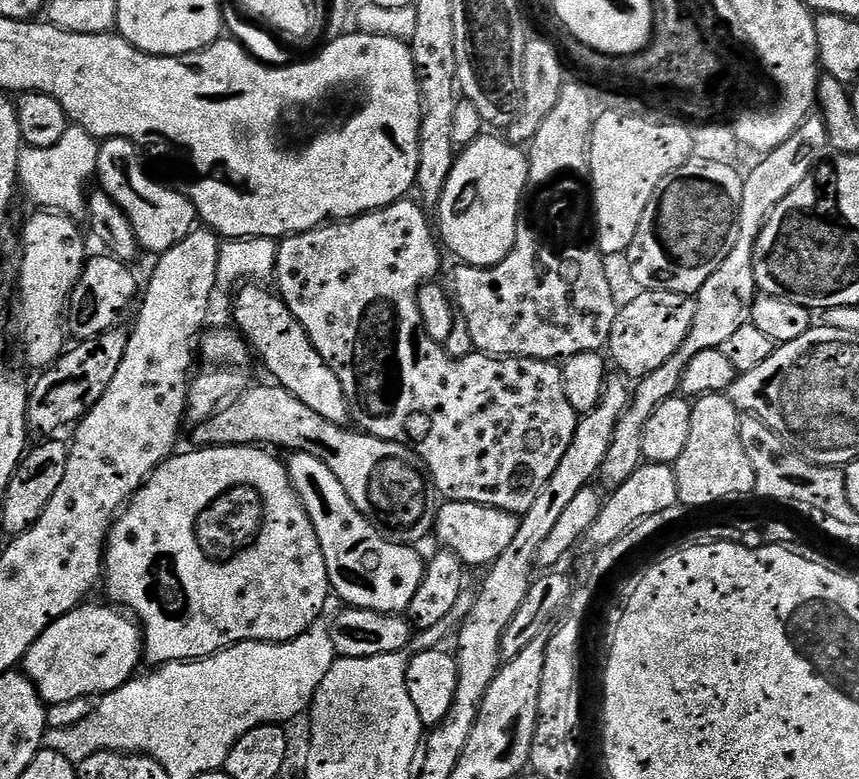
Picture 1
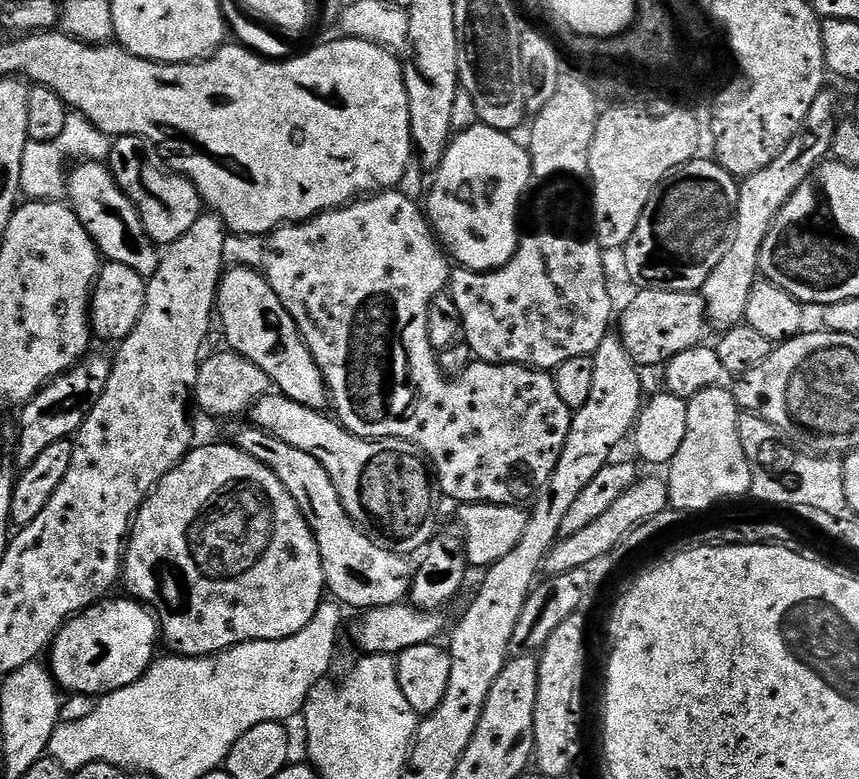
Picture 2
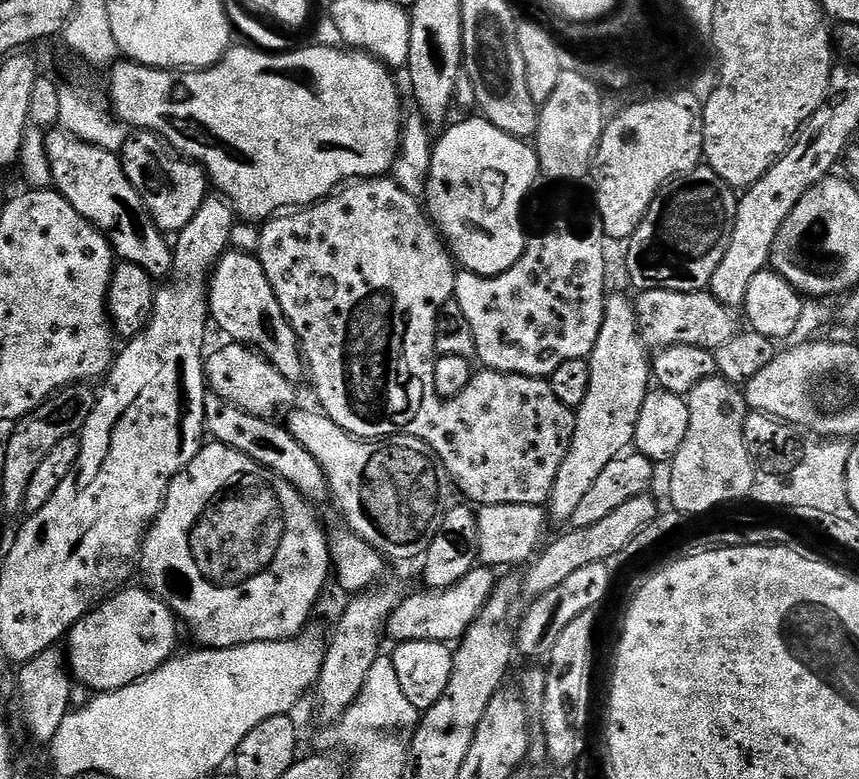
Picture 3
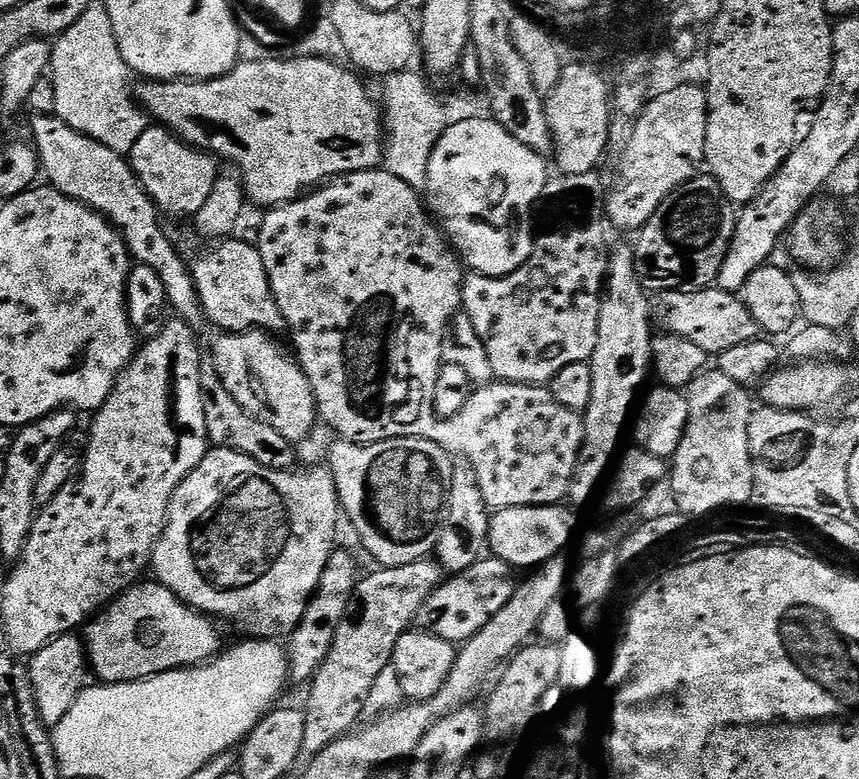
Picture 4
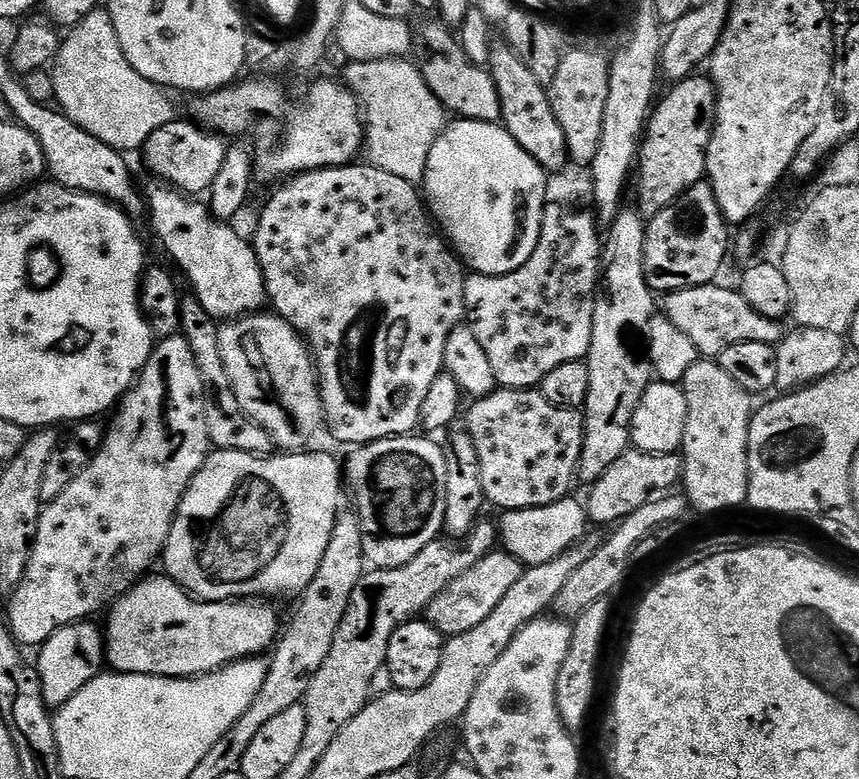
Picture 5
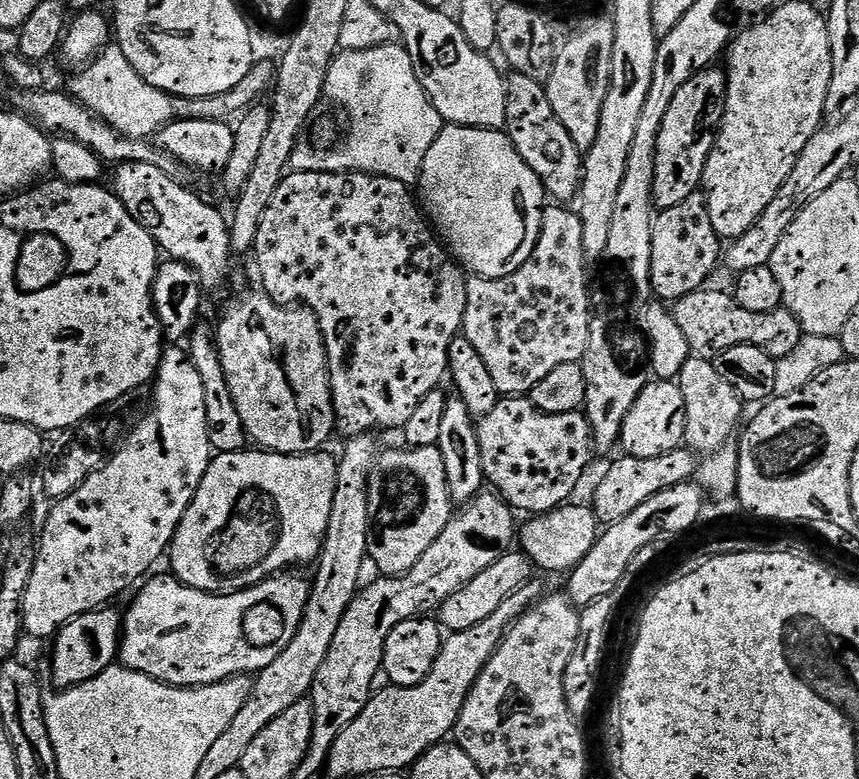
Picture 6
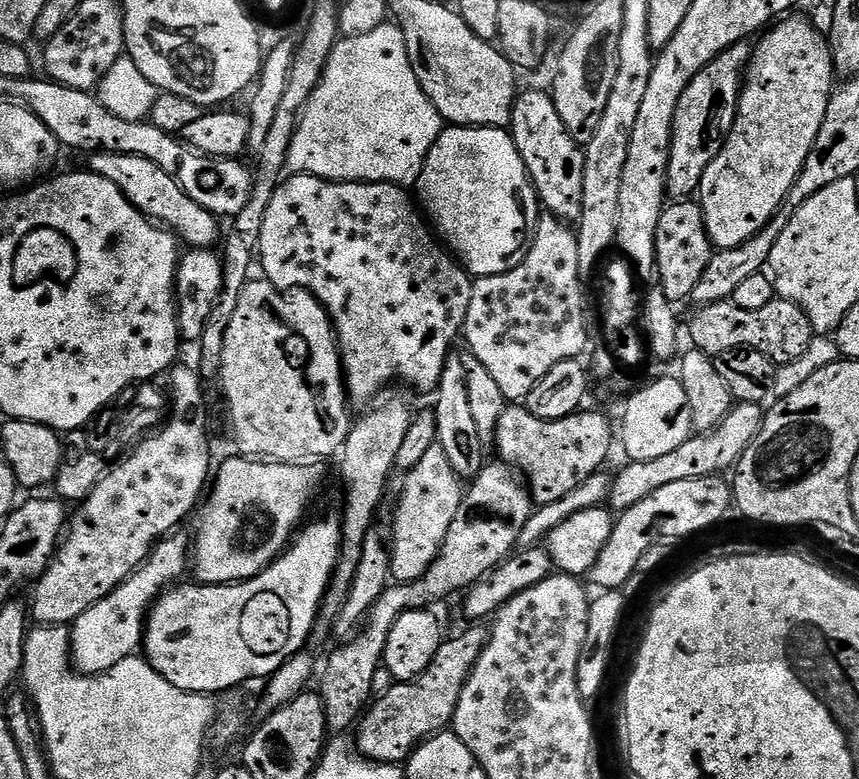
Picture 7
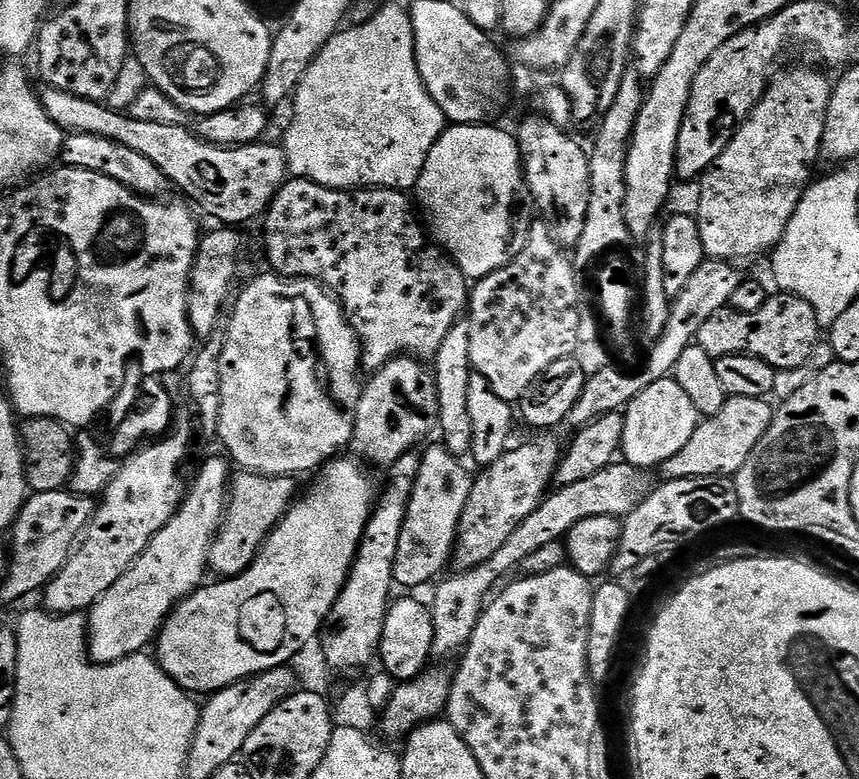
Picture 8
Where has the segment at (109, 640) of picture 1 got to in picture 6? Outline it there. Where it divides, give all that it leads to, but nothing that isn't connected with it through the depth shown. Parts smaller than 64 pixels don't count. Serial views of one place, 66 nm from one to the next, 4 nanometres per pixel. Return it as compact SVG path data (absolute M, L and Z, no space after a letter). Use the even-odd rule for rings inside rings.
M171 574L153 575L133 598L128 613L123 613L119 663L132 672L141 672L175 688L201 688L228 680L231 676L261 672L270 666L270 662L274 662L274 658L278 658L278 654L282 654L282 650L286 650L286 646L290 646L294 634L298 634L298 626L306 610L309 581L292 575L296 574L273 576L253 588L227 594L191 588Z

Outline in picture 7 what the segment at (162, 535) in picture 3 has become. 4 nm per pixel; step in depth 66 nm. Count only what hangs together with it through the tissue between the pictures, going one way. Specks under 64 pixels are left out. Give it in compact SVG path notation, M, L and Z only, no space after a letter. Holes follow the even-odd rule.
M233 456L233 460L215 469L210 491L195 517L196 540L194 536L190 568L196 571L195 579L201 584L239 584L269 568L305 523L304 515L324 480L321 465L316 462L282 464Z

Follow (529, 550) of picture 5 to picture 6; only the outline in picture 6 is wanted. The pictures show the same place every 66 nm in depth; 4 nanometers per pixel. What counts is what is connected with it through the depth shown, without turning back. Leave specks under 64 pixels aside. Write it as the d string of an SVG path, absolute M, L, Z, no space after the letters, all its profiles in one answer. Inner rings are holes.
M569 502L552 512L542 512L531 517L528 525L521 527L518 532L518 544L522 551L532 559L533 565L544 572L571 573L590 554L596 537L602 531L602 525L596 519L591 507Z

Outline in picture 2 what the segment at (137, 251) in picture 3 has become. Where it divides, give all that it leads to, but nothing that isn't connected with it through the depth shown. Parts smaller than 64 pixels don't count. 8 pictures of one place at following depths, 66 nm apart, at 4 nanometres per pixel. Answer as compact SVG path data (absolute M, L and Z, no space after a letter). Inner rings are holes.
M86 160L75 165L66 176L66 200L78 222L86 226L86 234L95 242L105 261L130 266L138 274L150 277L160 265L161 249L146 234L146 226L130 198L118 186L107 163Z

